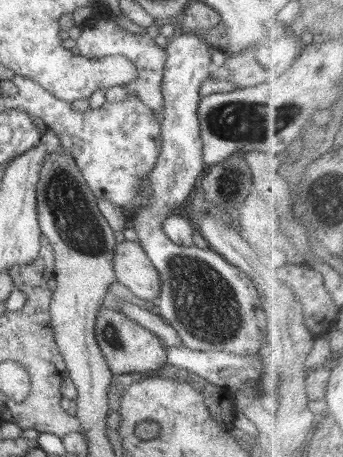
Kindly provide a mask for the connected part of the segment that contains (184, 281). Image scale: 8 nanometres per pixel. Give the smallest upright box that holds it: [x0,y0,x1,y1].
[132,33,266,356]

